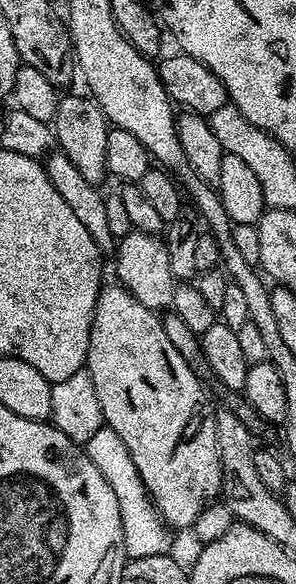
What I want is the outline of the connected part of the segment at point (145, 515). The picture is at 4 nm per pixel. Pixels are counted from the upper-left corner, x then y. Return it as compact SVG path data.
M101 426L91 440L83 443L85 454L103 472L103 480L111 484L111 492L115 492L115 500L119 500L119 516L123 520L123 544L125 553L129 558L139 556L159 556L170 553L169 533L170 527L161 519L161 515L149 499L147 488L135 468L135 460L131 460L131 454L127 452L127 446L119 435L109 426Z

